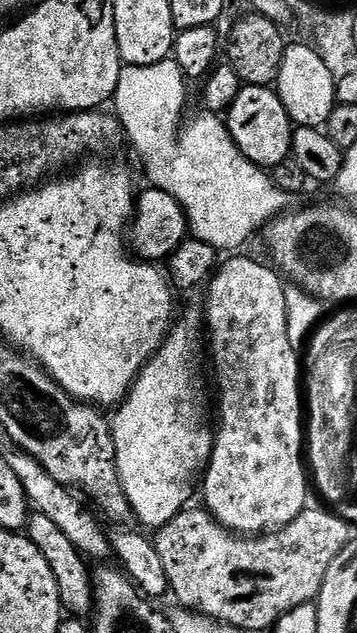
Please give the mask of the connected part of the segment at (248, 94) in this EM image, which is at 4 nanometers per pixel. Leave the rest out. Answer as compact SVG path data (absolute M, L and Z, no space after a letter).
M244 86L238 92L234 104L227 110L226 121L234 144L238 144L242 156L249 158L254 165L273 168L290 157L294 123L275 89Z

